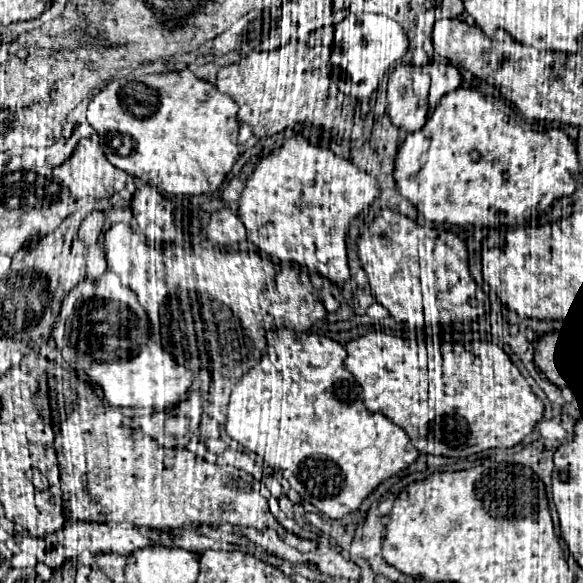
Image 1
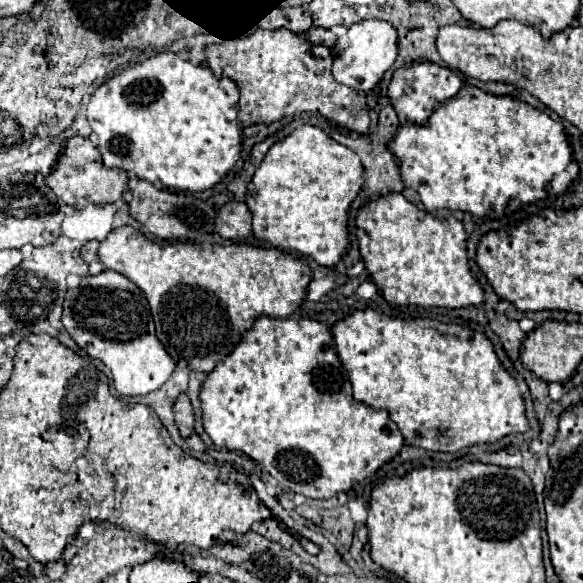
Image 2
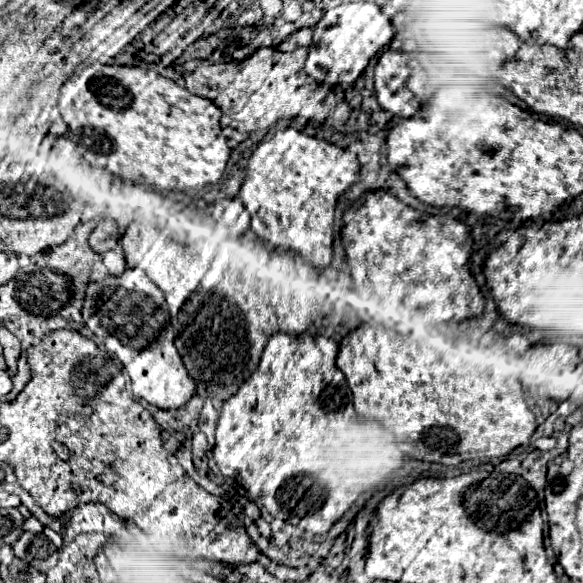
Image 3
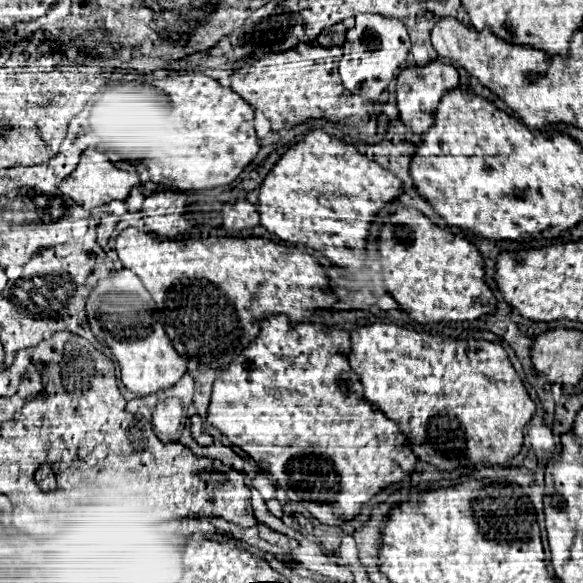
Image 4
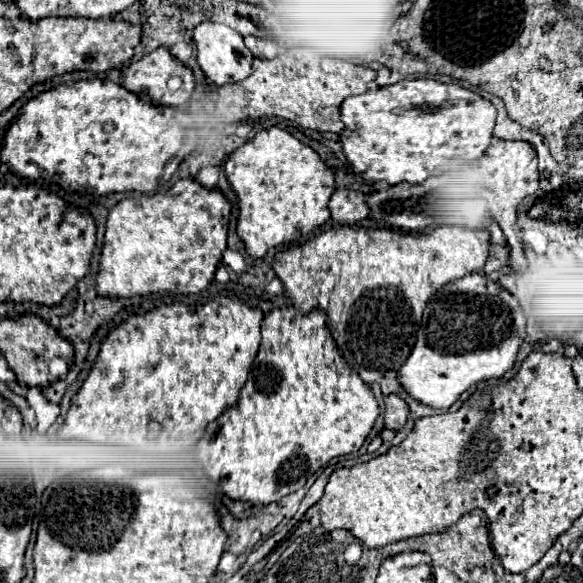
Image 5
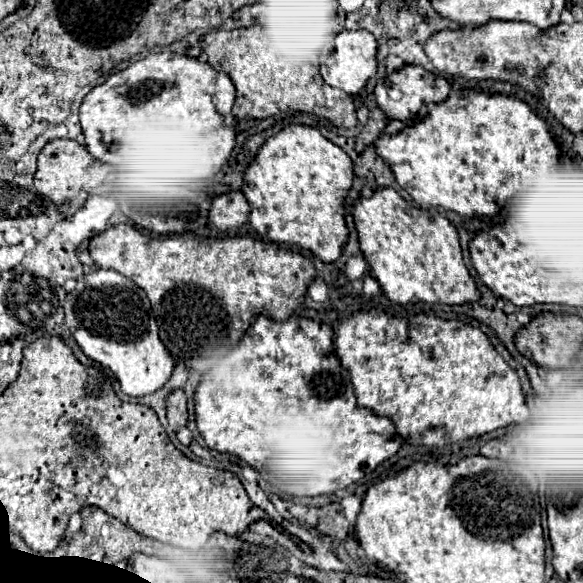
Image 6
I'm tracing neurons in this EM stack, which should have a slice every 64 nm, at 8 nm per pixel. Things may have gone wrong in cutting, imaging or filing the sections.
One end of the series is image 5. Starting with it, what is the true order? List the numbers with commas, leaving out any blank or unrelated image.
5, 6, 2, 3, 1, 4

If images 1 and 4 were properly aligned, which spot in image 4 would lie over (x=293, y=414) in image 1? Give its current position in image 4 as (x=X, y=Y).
(x=279, y=406)

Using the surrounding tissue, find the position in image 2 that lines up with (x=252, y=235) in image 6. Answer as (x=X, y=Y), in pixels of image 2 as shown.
(x=251, y=241)

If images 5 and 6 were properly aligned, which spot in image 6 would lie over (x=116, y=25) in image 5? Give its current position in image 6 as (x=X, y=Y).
(x=454, y=33)

